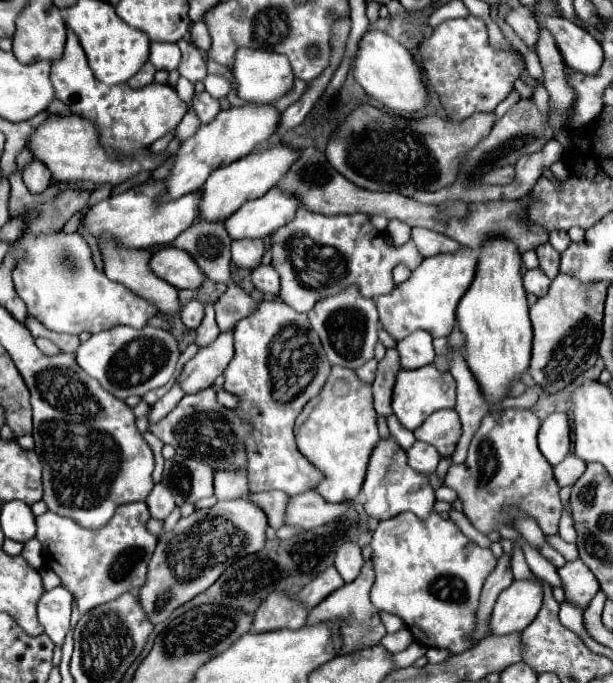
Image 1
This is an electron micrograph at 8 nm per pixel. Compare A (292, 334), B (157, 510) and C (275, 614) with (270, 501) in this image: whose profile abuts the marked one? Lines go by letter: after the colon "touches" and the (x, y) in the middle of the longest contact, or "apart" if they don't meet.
A: touches (270, 490)
B: apart
C: apart

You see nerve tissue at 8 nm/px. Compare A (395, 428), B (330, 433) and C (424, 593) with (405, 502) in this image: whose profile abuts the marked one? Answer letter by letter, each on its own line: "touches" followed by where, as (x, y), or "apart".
A: touches (398, 444)
B: touches (366, 468)
C: touches (406, 512)

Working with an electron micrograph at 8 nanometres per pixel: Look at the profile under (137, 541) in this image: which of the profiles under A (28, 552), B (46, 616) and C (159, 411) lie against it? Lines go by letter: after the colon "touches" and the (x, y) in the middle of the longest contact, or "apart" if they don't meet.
A: touches (41, 550)
B: touches (68, 591)
C: apart

